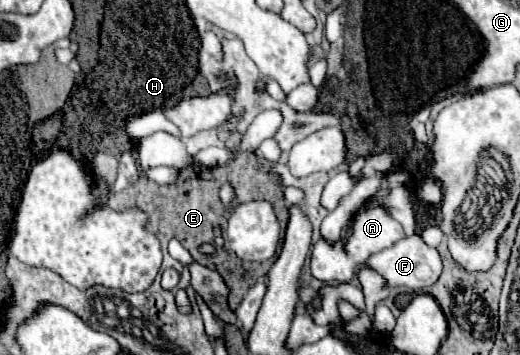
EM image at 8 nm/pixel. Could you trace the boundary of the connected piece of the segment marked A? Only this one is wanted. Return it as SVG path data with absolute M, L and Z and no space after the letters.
M395 171L395 173L389 173L383 177L381 181L381 187L377 189L377 193L369 199L369 203L365 203L365 207L361 207L353 217L351 217L351 235L347 241L325 241L325 239L319 239L315 245L313 245L313 253L311 253L311 275L323 283L345 283L345 281L351 281L357 273L357 269L361 265L367 263L367 259L373 255L373 253L379 253L387 247L393 247L399 239L405 237L405 231L403 231L403 225L397 223L391 213L387 211L387 207L383 205L383 197L389 195L389 191L393 187L399 187L399 185L405 185L409 181L409 175L403 173L403 171Z

